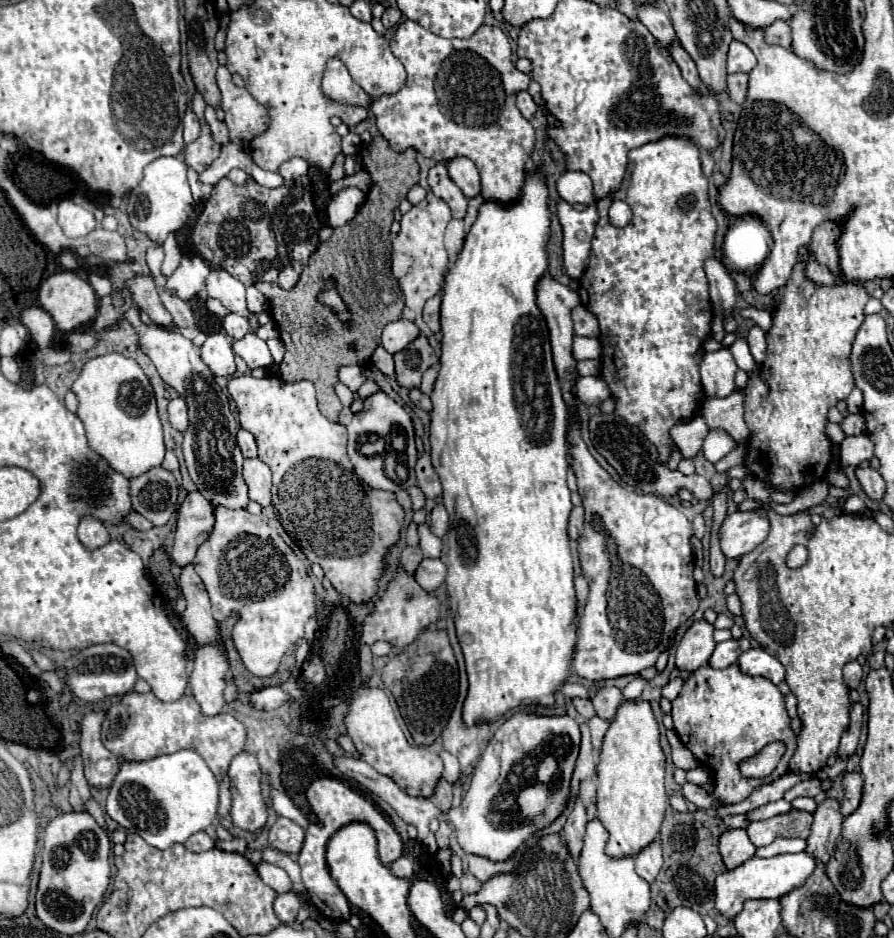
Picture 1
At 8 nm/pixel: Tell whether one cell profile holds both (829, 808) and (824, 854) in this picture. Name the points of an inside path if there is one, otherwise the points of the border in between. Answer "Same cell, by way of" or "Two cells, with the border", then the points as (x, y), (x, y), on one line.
Same cell, by way of (823, 853)

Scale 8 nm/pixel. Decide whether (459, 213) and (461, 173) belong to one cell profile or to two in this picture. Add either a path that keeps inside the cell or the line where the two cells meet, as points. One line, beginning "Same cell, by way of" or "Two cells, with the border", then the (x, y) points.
Two cells, with the border (446, 163), (448, 175), (452, 178), (452, 181), (462, 190), (464, 197), (467, 197), (469, 200)

